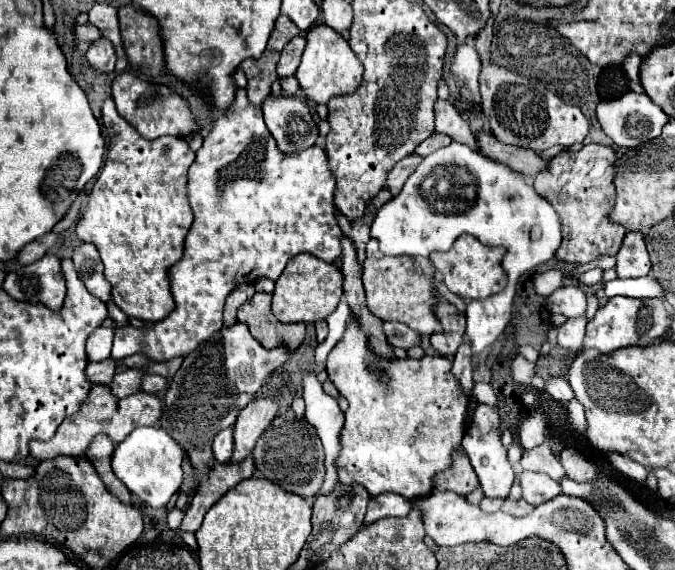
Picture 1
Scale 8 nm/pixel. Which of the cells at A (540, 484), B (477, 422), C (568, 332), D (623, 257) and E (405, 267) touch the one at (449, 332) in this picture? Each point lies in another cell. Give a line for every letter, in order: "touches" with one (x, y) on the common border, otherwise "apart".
A: apart
B: apart
C: apart
D: apart
E: touches (437, 318)

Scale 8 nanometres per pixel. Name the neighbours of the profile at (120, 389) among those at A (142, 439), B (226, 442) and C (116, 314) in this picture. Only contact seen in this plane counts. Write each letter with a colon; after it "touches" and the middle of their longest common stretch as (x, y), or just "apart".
A: apart
B: apart
C: apart

